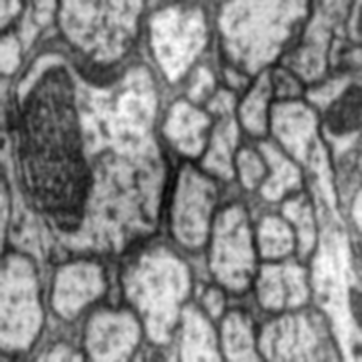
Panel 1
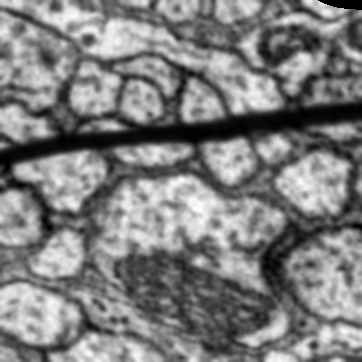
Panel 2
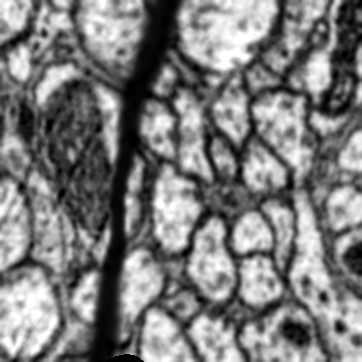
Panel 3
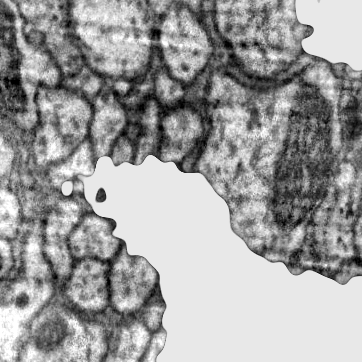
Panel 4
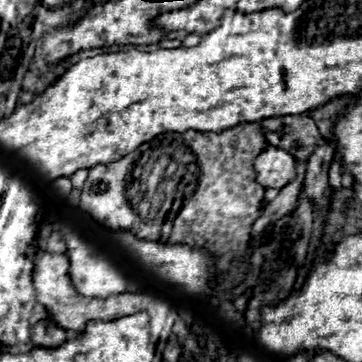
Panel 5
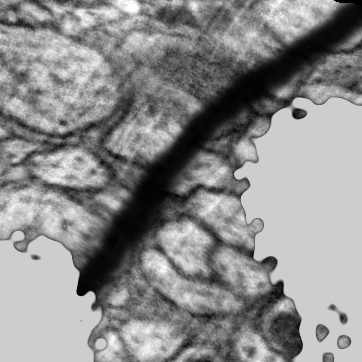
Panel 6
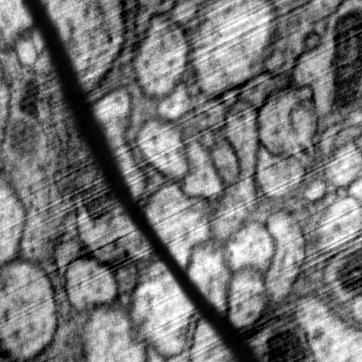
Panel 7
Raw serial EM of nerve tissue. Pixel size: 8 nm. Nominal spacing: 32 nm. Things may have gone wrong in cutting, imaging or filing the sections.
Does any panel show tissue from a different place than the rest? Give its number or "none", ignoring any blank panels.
5

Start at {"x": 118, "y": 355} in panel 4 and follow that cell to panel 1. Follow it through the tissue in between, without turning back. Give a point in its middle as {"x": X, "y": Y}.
{"x": 237, "y": 331}

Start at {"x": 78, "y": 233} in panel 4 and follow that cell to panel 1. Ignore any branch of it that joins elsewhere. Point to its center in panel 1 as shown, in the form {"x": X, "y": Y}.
{"x": 275, "y": 239}

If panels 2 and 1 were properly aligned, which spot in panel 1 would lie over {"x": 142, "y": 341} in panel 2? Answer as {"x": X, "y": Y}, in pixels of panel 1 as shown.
{"x": 4, "y": 196}

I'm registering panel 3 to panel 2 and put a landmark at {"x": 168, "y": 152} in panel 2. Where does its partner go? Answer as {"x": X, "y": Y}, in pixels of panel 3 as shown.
{"x": 167, "y": 187}

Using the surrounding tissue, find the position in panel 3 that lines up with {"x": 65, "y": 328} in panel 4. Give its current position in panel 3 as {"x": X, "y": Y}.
{"x": 281, "y": 325}

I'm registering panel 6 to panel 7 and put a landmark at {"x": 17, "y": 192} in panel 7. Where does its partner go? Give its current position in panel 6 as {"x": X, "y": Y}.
{"x": 270, "y": 32}

